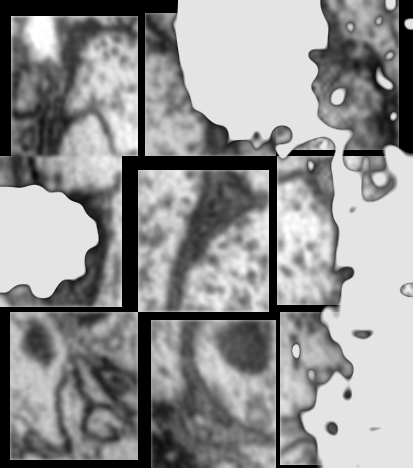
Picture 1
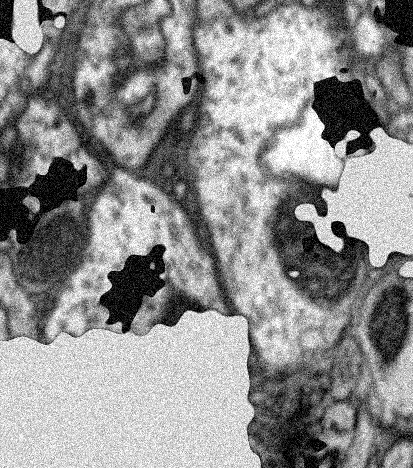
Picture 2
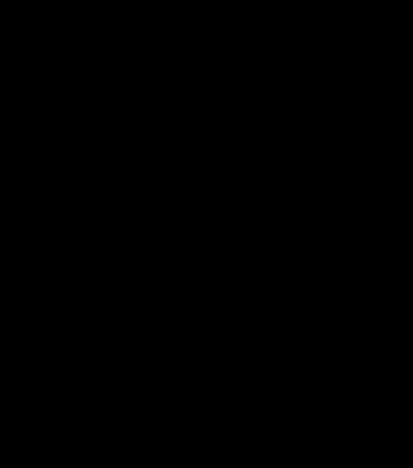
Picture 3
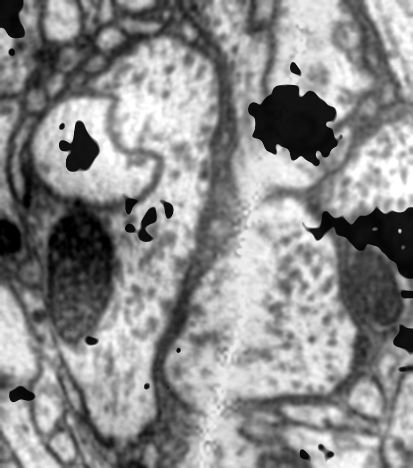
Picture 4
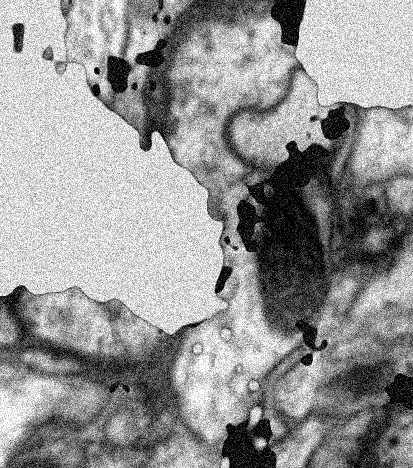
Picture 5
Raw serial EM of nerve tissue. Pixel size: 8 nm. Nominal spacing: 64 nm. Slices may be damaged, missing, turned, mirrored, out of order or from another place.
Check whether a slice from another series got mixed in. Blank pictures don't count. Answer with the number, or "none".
none

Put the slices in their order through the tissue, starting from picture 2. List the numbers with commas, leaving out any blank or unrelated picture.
2, 1, 4, 5

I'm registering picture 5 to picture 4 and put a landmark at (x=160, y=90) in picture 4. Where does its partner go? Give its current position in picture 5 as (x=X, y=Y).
(x=254, y=53)

